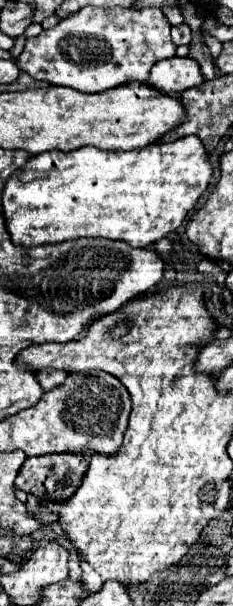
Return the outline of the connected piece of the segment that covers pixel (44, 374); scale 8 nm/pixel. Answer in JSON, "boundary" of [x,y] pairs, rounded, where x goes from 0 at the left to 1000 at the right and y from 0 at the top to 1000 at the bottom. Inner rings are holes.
{"boundary":[[[206,607],[206,611],[155,614],[155,624],[163,624],[163,630],[172,630],[172,637],[180,637],[189,644],[223,644],[223,640],[240,640],[249,634],[266,634],[266,630],[292,624],[292,617],[300,617],[300,614],[258,614],[258,611]]]}

